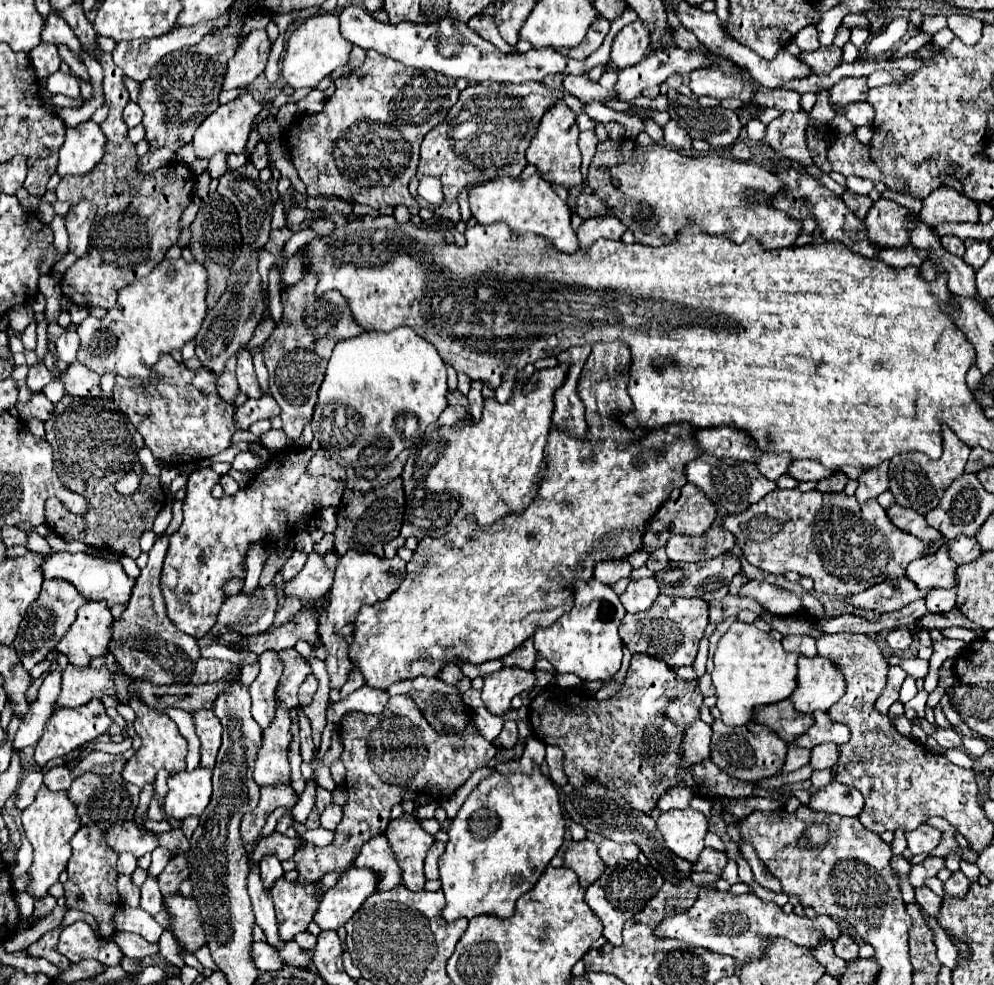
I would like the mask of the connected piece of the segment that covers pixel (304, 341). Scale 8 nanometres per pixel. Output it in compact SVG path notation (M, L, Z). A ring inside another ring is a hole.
M306 274L302 282L284 290L282 320L262 348L264 364L268 368L270 394L282 408L282 414L280 414L282 430L286 432L288 440L298 440L302 434L302 428L312 418L316 394L324 380L324 372L334 346L344 338L358 336L360 332L364 332L354 322L352 312L348 308L348 300L340 296L336 290L316 296L314 294L316 282L318 282L316 274Z

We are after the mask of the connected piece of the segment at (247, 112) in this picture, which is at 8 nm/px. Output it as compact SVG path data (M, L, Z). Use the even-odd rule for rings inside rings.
M242 92L236 100L228 102L228 104L220 104L220 108L210 114L196 130L192 146L194 146L194 154L196 158L210 158L214 152L226 152L226 154L240 154L248 142L250 130L252 130L252 122L256 118L256 114L260 112L260 102L256 102L252 98L250 92Z

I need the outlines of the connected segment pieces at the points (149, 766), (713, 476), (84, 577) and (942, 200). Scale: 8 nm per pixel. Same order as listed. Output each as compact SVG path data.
M132 698L130 700L132 710L136 712L136 720L134 720L134 730L136 734L142 738L142 746L136 750L136 754L126 762L124 766L124 780L136 784L136 786L144 786L154 782L154 776L160 768L166 768L170 772L180 772L186 770L186 748L188 742L186 738L178 732L178 726L174 724L174 720L170 720L170 716L166 716L162 710L154 710L148 708L144 702L140 702L140 698Z
M704 454L698 460L694 460L692 464L688 464L686 466L686 476L688 476L688 482L698 486L722 512L728 512L728 514L740 514L750 504L758 502L768 492L776 490L776 482L764 478L756 470L754 464L732 460L732 458L722 458L720 460L720 458L710 456L710 454Z
M86 552L52 554L44 560L42 572L44 572L44 578L64 578L64 580L72 582L82 598L86 598L86 600L104 600L108 604L108 608L112 608L116 604L122 604L122 606L128 604L132 588L136 584L134 578L126 576L120 562L110 562L110 560L104 560L100 556L94 556L94 554L86 554Z
M940 188L924 198L920 220L932 228L942 222L978 222L978 204L954 188Z

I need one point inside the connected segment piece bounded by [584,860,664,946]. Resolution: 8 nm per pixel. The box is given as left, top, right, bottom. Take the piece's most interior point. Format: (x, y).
(621, 892)

